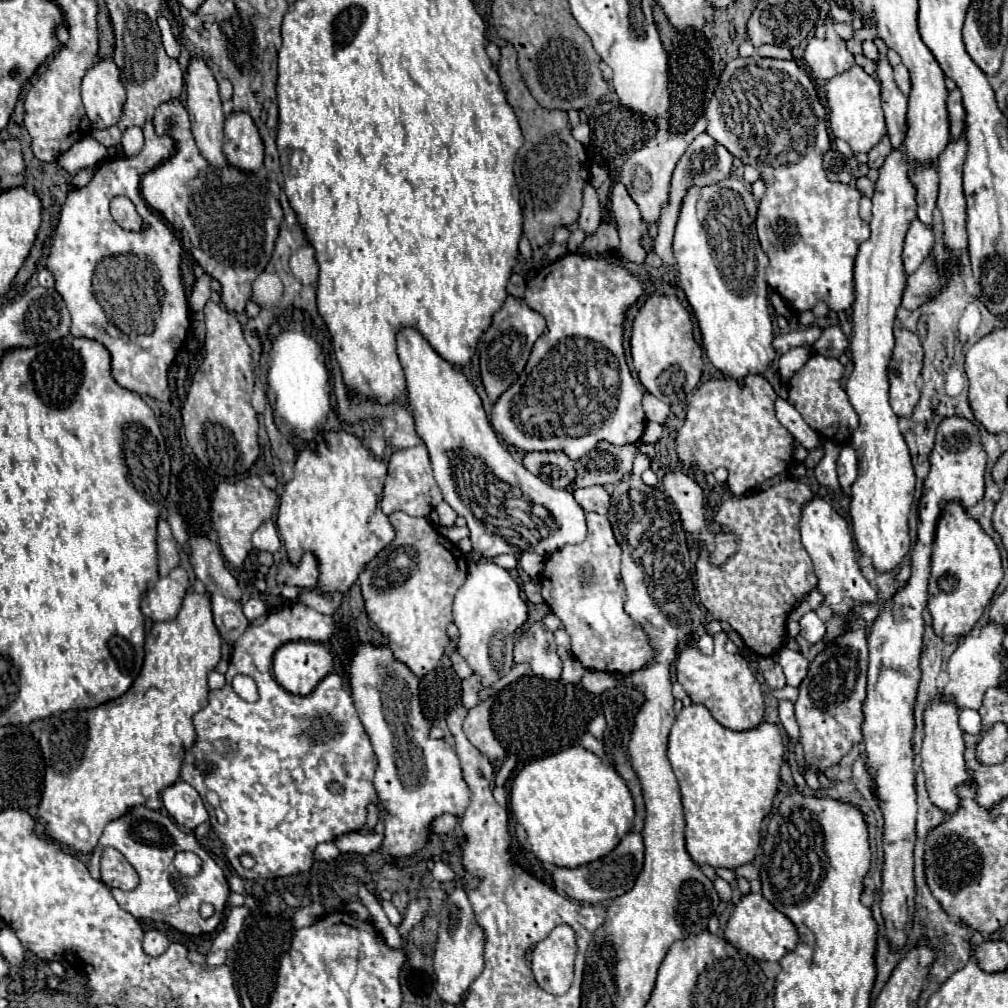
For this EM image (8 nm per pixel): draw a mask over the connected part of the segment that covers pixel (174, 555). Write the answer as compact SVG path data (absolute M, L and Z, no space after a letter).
M161 518L157 526L157 558L159 558L159 576L165 576L169 574L169 570L179 566L177 542L165 518Z

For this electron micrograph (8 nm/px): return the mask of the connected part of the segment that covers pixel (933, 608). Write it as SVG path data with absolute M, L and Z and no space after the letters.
M947 502L937 522L929 576L927 608L933 616L935 634L941 638L967 636L991 602L1001 580L1003 566L999 546L959 502Z

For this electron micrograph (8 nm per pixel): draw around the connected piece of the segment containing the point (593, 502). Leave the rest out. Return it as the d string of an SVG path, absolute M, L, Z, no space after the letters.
M591 486L587 490L575 490L575 500L581 504L585 512L597 512L597 514L607 514L611 498L603 486Z

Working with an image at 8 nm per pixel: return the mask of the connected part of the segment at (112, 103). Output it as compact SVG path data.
M97 60L93 68L87 70L81 84L81 98L83 98L83 106L87 112L87 118L91 120L93 130L105 130L119 122L123 104L125 104L125 86L121 86L119 70L113 60Z

